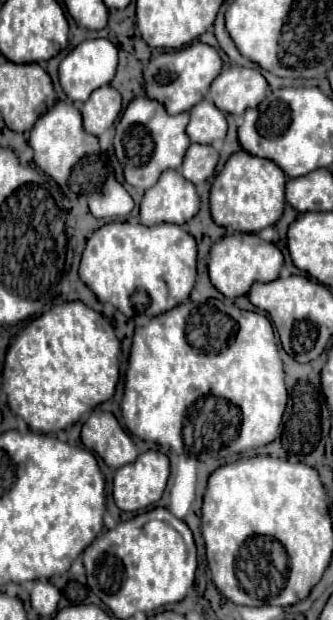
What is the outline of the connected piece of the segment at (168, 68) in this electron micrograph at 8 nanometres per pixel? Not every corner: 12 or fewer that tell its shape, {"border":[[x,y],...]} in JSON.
{"border":[[206,43],[152,57],[148,99],[178,115],[200,103],[222,69]]}

